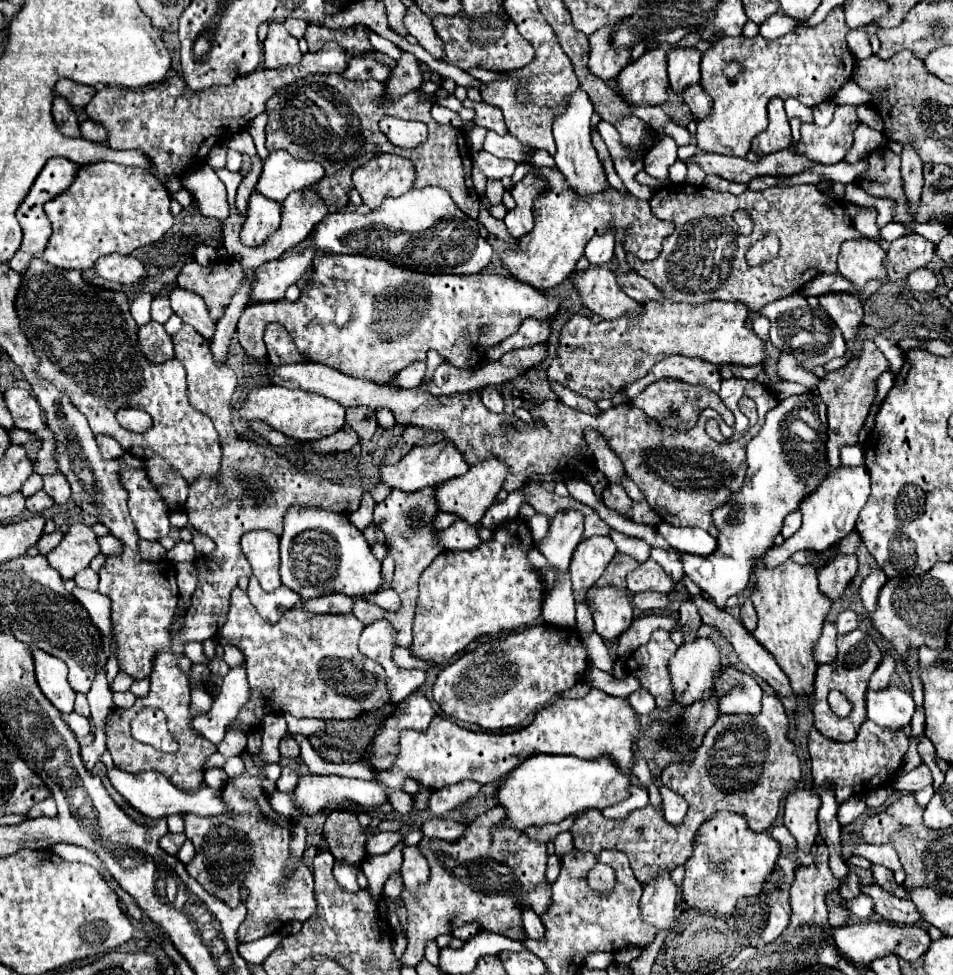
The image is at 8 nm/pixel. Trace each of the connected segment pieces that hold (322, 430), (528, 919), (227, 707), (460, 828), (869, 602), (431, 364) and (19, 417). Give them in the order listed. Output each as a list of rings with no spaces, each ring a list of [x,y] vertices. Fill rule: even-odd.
[[[266,384],[262,388],[256,388],[248,394],[248,398],[240,406],[240,414],[246,420],[264,420],[270,428],[286,434],[288,438],[300,440],[300,442],[314,442],[326,436],[336,434],[344,422],[346,422],[346,408],[338,404],[336,400],[330,400],[322,394],[306,392],[306,390],[288,390],[284,386]]]
[[[524,912],[524,930],[526,930],[528,938],[532,938],[532,940],[542,940],[546,934],[544,924],[540,922],[540,918],[534,912]]]
[[[246,664],[230,668],[223,678],[220,694],[214,698],[214,706],[207,714],[200,714],[192,720],[192,726],[212,744],[220,744],[226,734],[226,724],[236,718],[236,712],[248,702],[250,688],[246,680]]]
[[[430,818],[428,822],[422,824],[422,832],[428,838],[440,838],[440,840],[458,840],[466,832],[466,824],[454,822],[448,818]]]
[[[874,568],[874,570],[870,572],[870,576],[862,582],[862,586],[860,586],[860,596],[862,596],[864,608],[866,608],[868,612],[874,610],[876,598],[878,598],[878,590],[884,586],[884,582],[886,582],[886,574],[884,574],[882,568]]]
[[[430,350],[428,352],[428,358],[426,358],[426,364],[428,364],[428,370],[426,370],[426,376],[424,376],[424,380],[430,380],[432,378],[432,374],[434,374],[434,370],[440,366],[444,362],[444,358],[436,352],[436,350]]]
[[[8,388],[4,392],[4,400],[6,406],[14,418],[14,426],[22,428],[22,430],[32,430],[32,432],[40,432],[44,426],[42,420],[42,410],[36,402],[36,398],[22,388]]]

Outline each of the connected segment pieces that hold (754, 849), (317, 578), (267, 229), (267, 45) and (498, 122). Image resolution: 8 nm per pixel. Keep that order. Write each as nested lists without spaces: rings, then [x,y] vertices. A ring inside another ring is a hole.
[[[726,810],[716,812],[710,820],[706,820],[700,826],[700,830],[696,834],[696,842],[694,842],[694,852],[684,864],[686,874],[684,874],[684,882],[682,882],[682,900],[688,906],[698,908],[702,912],[722,914],[722,916],[730,914],[740,898],[758,896],[762,892],[762,884],[764,884],[766,876],[772,874],[778,856],[780,856],[780,844],[768,832],[752,832],[742,814],[726,812]]]
[[[298,504],[286,512],[284,532],[280,536],[280,558],[282,584],[302,598],[324,596],[326,590],[362,596],[382,586],[382,564],[372,556],[362,532],[344,514],[328,512],[320,506]]]
[[[252,192],[248,202],[248,216],[240,232],[240,240],[246,246],[262,244],[276,228],[280,226],[282,204],[270,198],[264,198],[258,192]]]
[[[272,22],[264,40],[264,64],[266,68],[280,68],[284,64],[298,64],[302,52],[298,40],[280,22]]]
[[[464,100],[464,106],[476,110],[476,116],[474,116],[476,126],[484,126],[484,128],[494,130],[501,136],[508,132],[504,116],[496,106],[490,106],[490,104],[484,104],[484,102],[472,102],[472,100]]]

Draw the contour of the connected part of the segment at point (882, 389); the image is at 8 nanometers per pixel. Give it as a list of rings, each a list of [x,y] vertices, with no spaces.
[[[888,370],[888,372],[884,372],[884,374],[880,376],[880,380],[878,380],[878,396],[876,396],[874,404],[876,404],[876,402],[882,402],[882,400],[886,398],[886,394],[888,394],[890,388],[892,388],[892,384],[894,384],[894,374]]]

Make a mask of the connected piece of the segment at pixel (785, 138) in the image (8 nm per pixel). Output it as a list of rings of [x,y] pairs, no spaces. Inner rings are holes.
[[[780,98],[770,100],[768,118],[770,118],[768,128],[752,140],[752,152],[758,156],[766,156],[766,154],[784,150],[792,144],[790,124],[788,124],[788,118],[784,112],[784,102]]]

